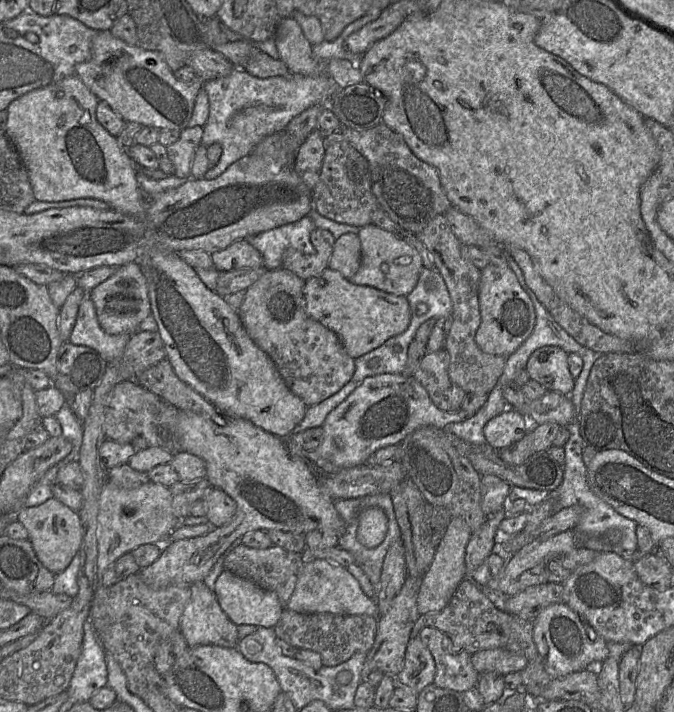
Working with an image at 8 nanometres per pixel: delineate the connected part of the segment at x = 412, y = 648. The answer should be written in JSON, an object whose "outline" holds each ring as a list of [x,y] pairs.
{"outline":[[[419,636],[411,639],[405,653],[402,671],[395,677],[398,685],[407,686],[419,694],[431,685],[436,674],[432,653]]]}

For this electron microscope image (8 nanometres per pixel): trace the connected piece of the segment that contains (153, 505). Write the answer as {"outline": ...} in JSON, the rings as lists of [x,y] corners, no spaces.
{"outline":[[[149,481],[134,489],[123,489],[105,482],[101,489],[98,513],[98,558],[95,591],[107,568],[123,554],[144,544],[161,543],[179,524],[172,508],[169,487]]]}

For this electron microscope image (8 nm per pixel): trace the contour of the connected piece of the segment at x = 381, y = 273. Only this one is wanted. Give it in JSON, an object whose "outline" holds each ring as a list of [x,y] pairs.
{"outline":[[[371,223],[357,233],[361,245],[361,264],[349,280],[396,296],[407,296],[417,285],[423,264],[419,253],[409,244]]]}

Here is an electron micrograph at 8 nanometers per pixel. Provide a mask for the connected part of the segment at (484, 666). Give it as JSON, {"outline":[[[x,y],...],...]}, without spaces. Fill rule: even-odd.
{"outline":[[[498,648],[471,654],[471,663],[480,675],[486,672],[506,675],[522,671],[527,665],[527,659],[521,654]]]}

